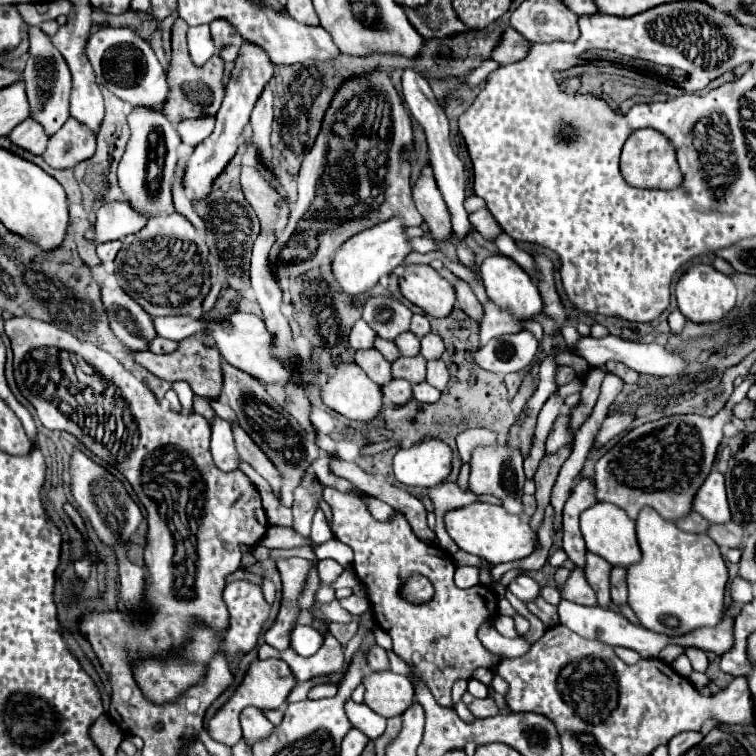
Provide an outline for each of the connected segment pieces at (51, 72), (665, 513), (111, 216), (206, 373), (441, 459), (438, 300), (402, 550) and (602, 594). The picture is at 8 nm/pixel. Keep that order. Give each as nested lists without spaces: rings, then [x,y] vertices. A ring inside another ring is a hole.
[[[29,28],[29,60],[23,72],[25,92],[31,108],[31,118],[39,122],[47,136],[53,136],[55,130],[59,130],[69,120],[69,94],[71,94],[71,72],[67,68],[67,62],[63,62],[63,56],[55,46],[51,46],[51,38],[39,30]]]
[[[753,376],[745,378],[731,394],[727,406],[713,418],[699,414],[667,416],[627,432],[595,464],[595,498],[623,508],[633,520],[643,506],[651,506],[665,520],[677,520],[691,512],[691,498],[713,468],[717,448],[723,440],[723,426],[729,422],[731,406],[747,396]]]
[[[127,200],[103,204],[97,212],[95,226],[95,242],[111,242],[123,240],[129,234],[139,232],[147,224],[147,216],[139,214]]]
[[[187,338],[187,342],[181,342],[175,352],[163,354],[163,356],[157,356],[149,350],[135,352],[135,360],[161,380],[167,380],[167,382],[185,380],[191,386],[195,396],[201,396],[205,400],[217,400],[221,396],[221,386],[223,386],[221,354],[217,350],[205,350],[205,346],[203,346],[203,342],[199,342],[199,338]]]
[[[437,438],[417,442],[411,448],[399,448],[399,452],[393,458],[393,472],[401,484],[433,488],[441,484],[451,472],[451,448]]]
[[[407,264],[399,288],[409,302],[433,318],[445,318],[455,306],[453,286],[427,264]]]
[[[325,488],[323,500],[333,512],[329,528],[339,542],[347,544],[355,552],[353,570],[359,582],[367,588],[375,624],[393,640],[393,652],[407,662],[415,678],[427,684],[439,706],[453,708],[453,682],[459,678],[471,678],[471,672],[479,666],[491,666],[491,654],[483,650],[477,630],[487,618],[491,618],[491,614],[495,614],[497,596],[491,588],[481,584],[467,590],[457,588],[453,582],[455,566],[445,550],[421,542],[403,514],[397,514],[389,524],[377,522],[369,514],[365,498],[369,498],[369,494],[361,490],[343,494],[333,488]],[[413,572],[419,572],[433,582],[435,596],[429,604],[413,606],[399,594],[403,578]]]
[[[587,552],[587,564],[583,568],[587,584],[595,590],[597,602],[601,608],[607,608],[611,604],[609,596],[609,574],[611,574],[611,564],[607,564],[603,558]]]

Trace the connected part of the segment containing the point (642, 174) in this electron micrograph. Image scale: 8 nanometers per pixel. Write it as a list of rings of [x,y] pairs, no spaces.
[[[651,128],[637,130],[627,138],[627,142],[623,146],[623,154],[621,154],[621,174],[623,174],[625,182],[635,188],[673,190],[681,182],[681,170],[675,160],[673,146],[667,142],[667,138],[663,138],[663,134],[659,134]]]

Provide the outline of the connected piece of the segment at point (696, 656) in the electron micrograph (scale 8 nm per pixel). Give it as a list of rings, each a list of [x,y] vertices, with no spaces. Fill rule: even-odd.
[[[687,648],[687,656],[689,656],[689,662],[691,662],[693,670],[707,670],[709,660],[707,660],[707,654],[703,650],[691,650],[691,648]]]

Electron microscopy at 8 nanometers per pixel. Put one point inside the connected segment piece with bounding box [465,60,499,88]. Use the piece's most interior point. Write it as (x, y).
(477, 76)

